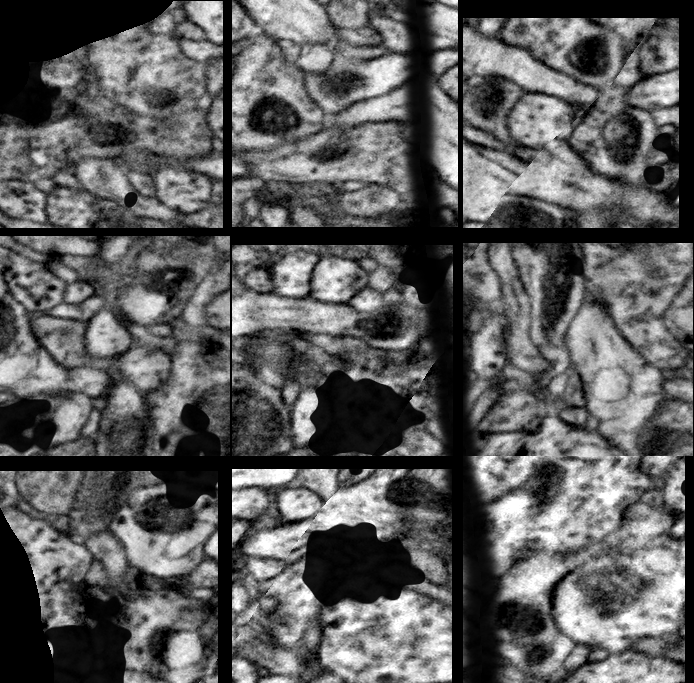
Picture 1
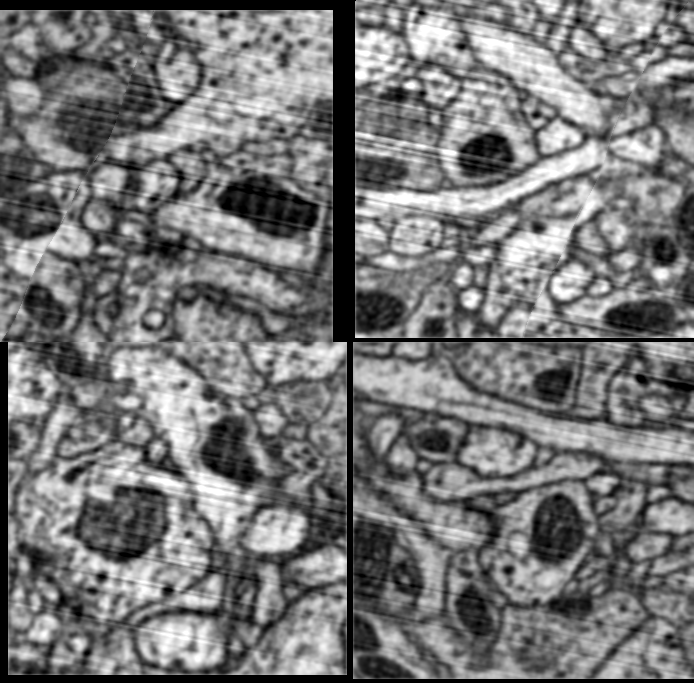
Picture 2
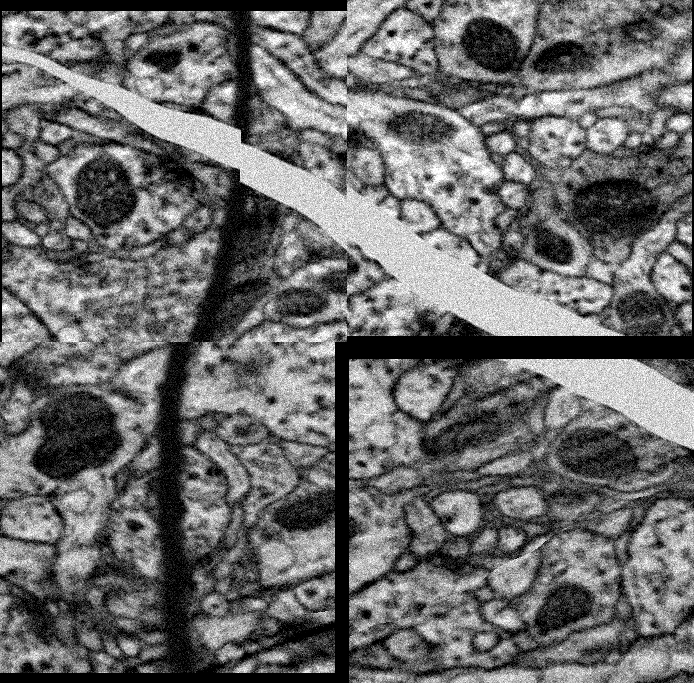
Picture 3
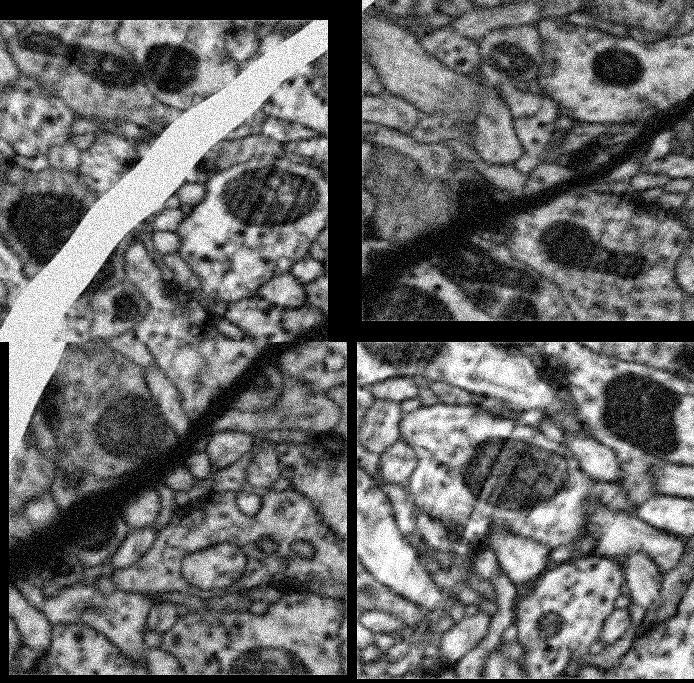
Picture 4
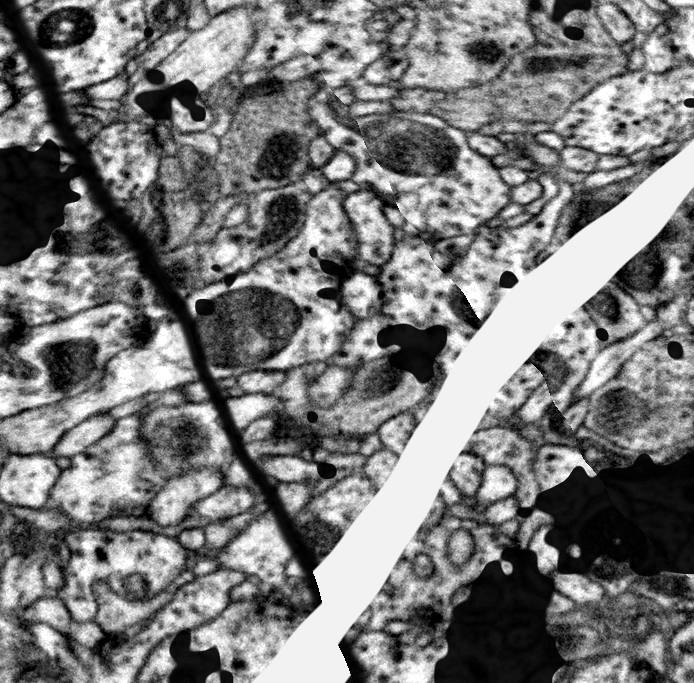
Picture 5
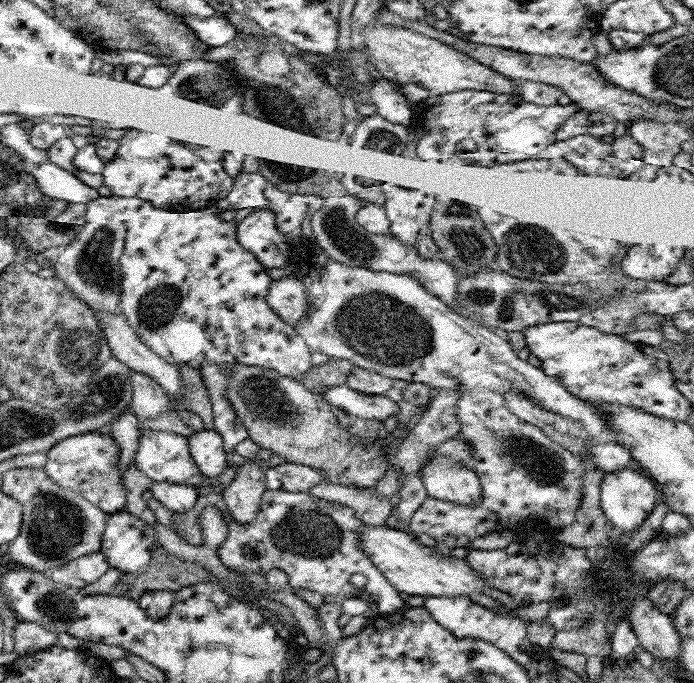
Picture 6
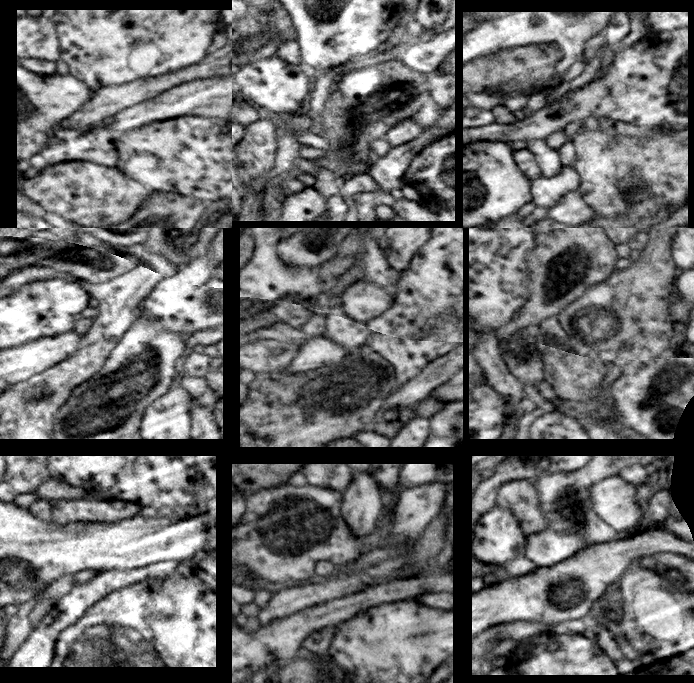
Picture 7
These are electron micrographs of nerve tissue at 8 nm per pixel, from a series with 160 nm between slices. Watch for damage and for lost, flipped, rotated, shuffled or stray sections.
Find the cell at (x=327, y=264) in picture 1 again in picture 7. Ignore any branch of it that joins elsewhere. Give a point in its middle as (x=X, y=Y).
(x=401, y=238)

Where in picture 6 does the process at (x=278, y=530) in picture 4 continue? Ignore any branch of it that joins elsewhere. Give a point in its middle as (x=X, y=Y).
(x=315, y=540)

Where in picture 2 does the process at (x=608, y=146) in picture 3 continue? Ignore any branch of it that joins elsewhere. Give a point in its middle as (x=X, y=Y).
(x=369, y=238)

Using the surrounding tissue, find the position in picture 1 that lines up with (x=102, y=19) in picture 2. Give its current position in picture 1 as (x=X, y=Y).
(x=251, y=320)

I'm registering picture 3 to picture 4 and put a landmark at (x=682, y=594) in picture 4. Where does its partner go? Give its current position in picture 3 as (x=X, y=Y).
(x=18, y=610)

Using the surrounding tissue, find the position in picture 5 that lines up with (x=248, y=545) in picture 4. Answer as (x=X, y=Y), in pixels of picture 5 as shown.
(x=443, y=574)

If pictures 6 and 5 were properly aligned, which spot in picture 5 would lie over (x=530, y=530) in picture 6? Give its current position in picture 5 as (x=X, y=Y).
(x=126, y=516)

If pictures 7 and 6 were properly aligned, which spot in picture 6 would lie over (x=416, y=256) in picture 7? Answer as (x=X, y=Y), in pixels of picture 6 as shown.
(x=264, y=261)

